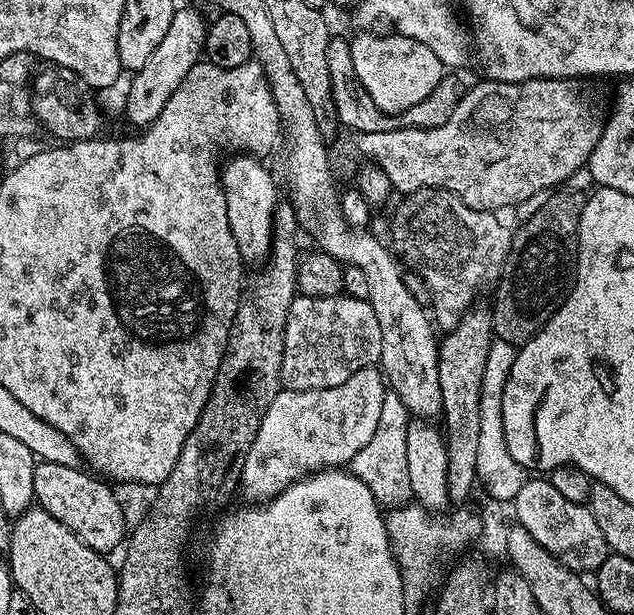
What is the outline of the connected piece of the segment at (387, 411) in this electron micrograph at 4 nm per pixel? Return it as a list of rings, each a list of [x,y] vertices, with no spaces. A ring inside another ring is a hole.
[[[386,391],[383,398],[383,411],[379,414],[379,426],[375,426],[375,434],[371,434],[371,442],[355,454],[348,464],[348,471],[353,473],[367,490],[375,497],[382,509],[390,510],[410,503],[413,491],[411,477],[407,474],[407,426],[411,414],[403,406],[399,394]]]

